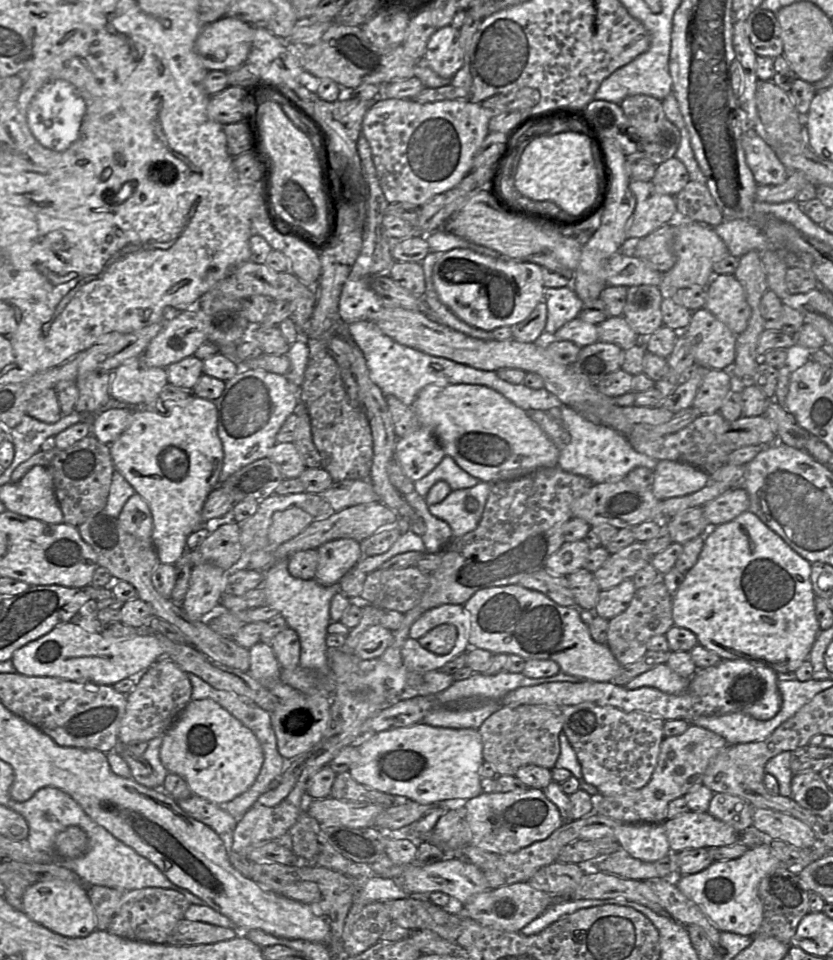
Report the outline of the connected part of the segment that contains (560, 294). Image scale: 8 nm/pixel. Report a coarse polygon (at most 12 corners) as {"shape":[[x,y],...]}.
{"shape":[[567,286],[545,289],[544,339],[577,318],[584,304]]}

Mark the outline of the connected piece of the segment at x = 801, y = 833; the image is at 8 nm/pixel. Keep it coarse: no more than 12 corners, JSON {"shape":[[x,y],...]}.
{"shape":[[754,808],[752,826],[772,839],[810,848],[808,825],[777,810]]}

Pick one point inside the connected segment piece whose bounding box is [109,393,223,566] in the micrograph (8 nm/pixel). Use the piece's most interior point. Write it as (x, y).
(173, 460)

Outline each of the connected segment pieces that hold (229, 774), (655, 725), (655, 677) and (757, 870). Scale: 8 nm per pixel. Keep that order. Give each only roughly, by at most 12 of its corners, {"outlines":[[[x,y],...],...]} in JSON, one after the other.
{"outlines":[[[191,700],[160,760],[194,795],[227,803],[256,781],[256,735]],[[592,702],[563,732],[599,796],[649,782],[665,720]],[[666,664],[638,675],[624,687],[653,687],[664,693],[684,692],[684,678]],[[769,844],[664,877],[720,931],[753,936],[762,879],[787,865]]]}

